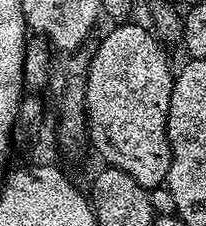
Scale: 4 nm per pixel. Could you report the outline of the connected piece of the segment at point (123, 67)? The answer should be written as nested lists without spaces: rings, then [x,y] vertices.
[[[122,22],[103,38],[98,44],[98,49],[94,52],[94,57],[90,60],[90,69],[84,73],[86,81],[86,122],[88,125],[88,140],[100,155],[106,159],[105,163],[112,168],[124,170],[124,174],[128,174],[141,188],[154,190],[154,187],[165,185],[166,175],[170,169],[170,139],[166,133],[166,123],[168,122],[168,106],[172,98],[172,86],[174,85],[175,73],[170,72],[170,64],[166,61],[166,52],[161,48],[159,37],[155,35],[149,27],[146,28],[142,24],[134,24],[135,22]]]

